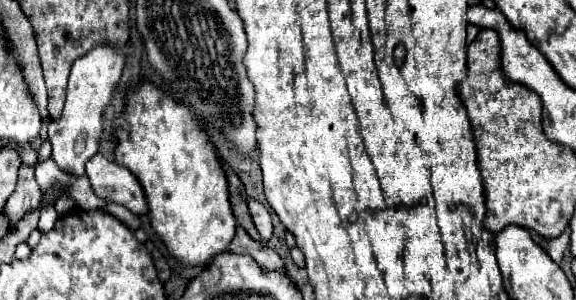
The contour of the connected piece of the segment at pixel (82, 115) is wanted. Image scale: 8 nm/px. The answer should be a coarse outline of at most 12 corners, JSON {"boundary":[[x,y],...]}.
{"boundary":[[96,47],[72,65],[52,159],[74,177],[100,149],[102,111],[126,49]]}

